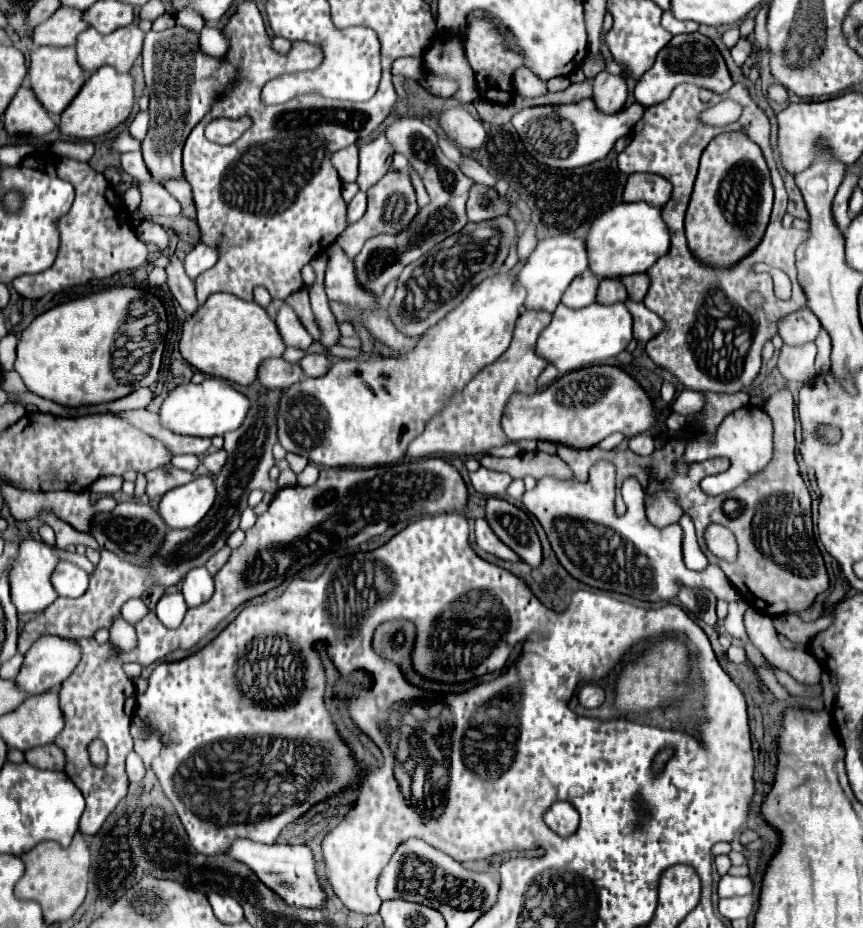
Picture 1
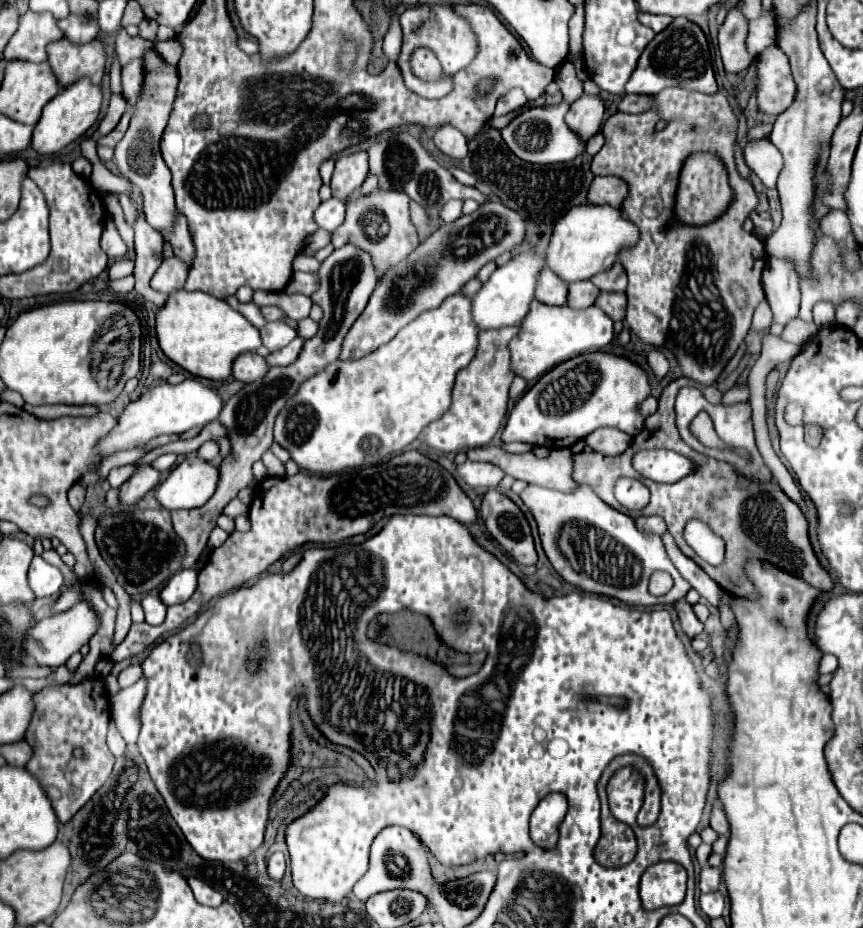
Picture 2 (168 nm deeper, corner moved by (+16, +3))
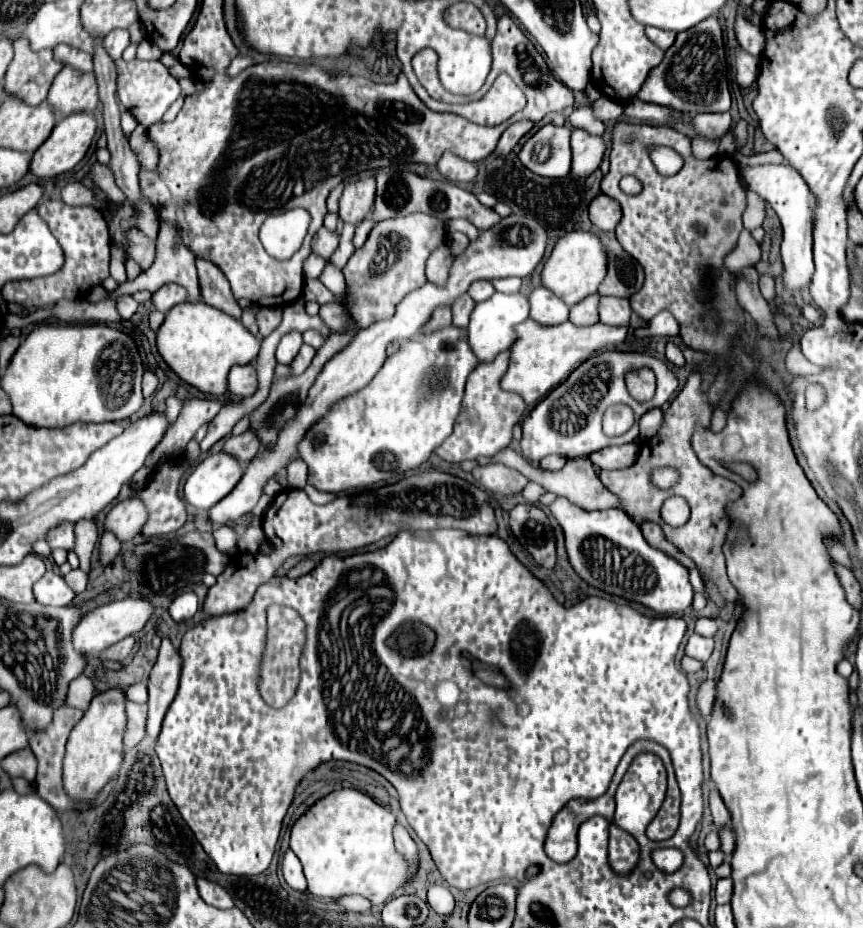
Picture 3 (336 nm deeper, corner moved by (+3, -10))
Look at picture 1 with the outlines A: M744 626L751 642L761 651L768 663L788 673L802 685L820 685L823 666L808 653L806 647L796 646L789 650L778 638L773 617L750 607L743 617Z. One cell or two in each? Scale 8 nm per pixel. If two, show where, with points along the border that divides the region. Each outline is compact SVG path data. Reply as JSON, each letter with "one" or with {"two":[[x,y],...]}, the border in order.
{"A":"one"}

